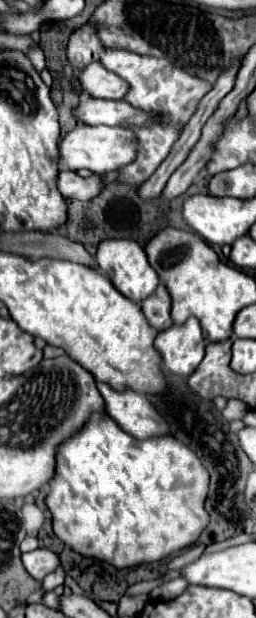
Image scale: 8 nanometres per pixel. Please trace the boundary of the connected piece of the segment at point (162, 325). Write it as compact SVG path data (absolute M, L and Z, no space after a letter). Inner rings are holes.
M159 284L159 288L155 288L155 292L151 296L147 296L147 300L143 300L141 310L145 314L145 318L149 320L149 324L157 330L165 330L169 326L173 326L171 322L171 298L165 290L163 284Z

